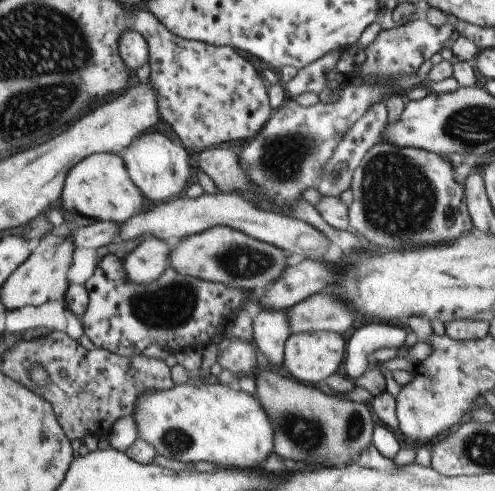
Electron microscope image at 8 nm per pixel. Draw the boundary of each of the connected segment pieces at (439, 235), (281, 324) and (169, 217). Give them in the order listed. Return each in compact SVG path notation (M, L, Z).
M380 138L370 150L366 150L362 162L354 170L350 187L353 202L349 207L349 222L378 248L440 242L458 238L462 232L474 228L463 184L454 180L447 158L434 152L394 148Z
M262 308L253 321L254 342L271 369L283 366L285 343L292 334L285 312Z
M219 191L217 194L203 193L196 198L178 197L164 203L150 205L144 212L122 223L122 226L118 228L118 238L132 240L140 236L146 238L148 234L152 234L158 240L175 245L179 240L184 240L192 234L200 234L215 225L225 225L229 228L236 228L238 231L242 230L242 233L247 236L252 236L270 245L274 244L278 249L302 254L306 256L306 259L320 260L328 251L328 238L316 231L312 225L295 217L265 211L234 191L226 193Z

